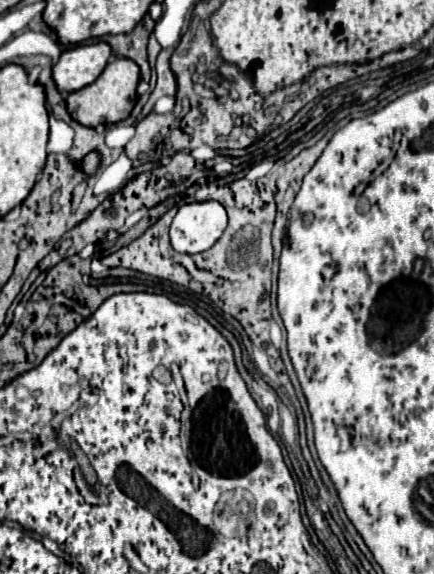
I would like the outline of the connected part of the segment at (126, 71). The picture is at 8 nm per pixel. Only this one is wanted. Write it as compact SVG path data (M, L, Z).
M112 57L110 63L106 65L106 69L102 71L102 75L94 83L90 83L66 97L68 113L74 117L74 121L78 121L86 127L98 127L98 125L106 125L106 123L124 121L136 105L138 81L140 81L140 69L138 69L138 65L134 65L134 61L126 61L126 57Z

